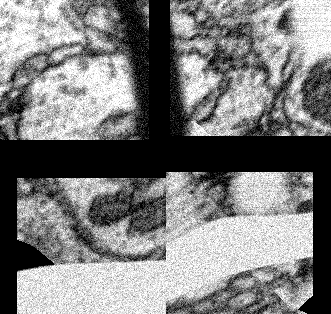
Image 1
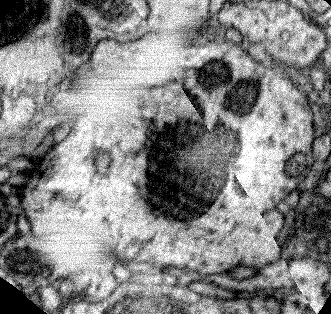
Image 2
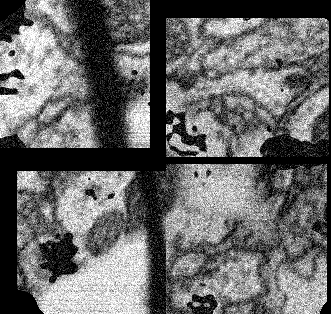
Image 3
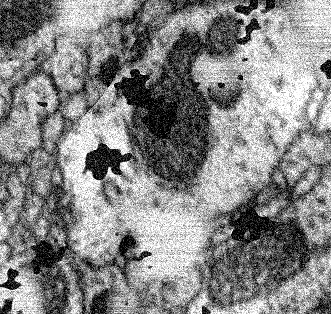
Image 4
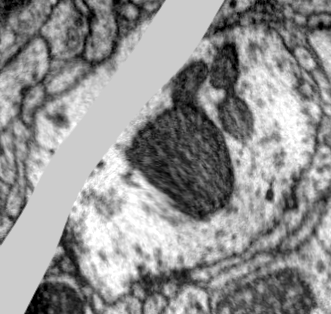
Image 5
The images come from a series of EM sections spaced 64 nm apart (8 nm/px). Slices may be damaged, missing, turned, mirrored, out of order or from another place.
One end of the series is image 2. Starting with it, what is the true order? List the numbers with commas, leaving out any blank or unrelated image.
2, 5, 4, 1, 3

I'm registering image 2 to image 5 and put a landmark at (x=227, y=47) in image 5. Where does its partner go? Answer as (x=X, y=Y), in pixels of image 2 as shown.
(x=258, y=81)

